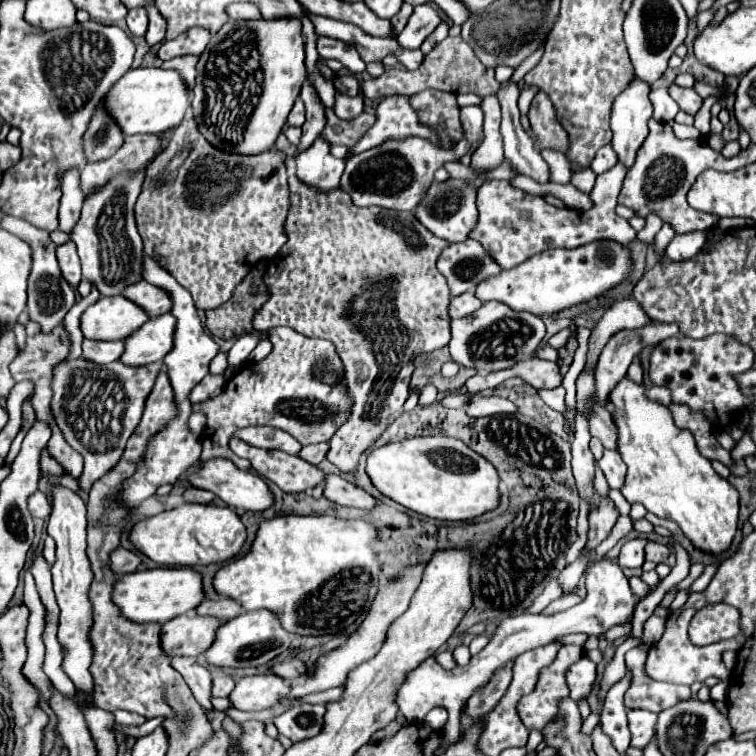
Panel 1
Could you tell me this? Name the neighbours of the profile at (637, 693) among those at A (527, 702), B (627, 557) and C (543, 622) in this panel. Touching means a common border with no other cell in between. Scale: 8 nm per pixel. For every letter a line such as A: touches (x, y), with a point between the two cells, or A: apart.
A: apart
B: apart
C: apart

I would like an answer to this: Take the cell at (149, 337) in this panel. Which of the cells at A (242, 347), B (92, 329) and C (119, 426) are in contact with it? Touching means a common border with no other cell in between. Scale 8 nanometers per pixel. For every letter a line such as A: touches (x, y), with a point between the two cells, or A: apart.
A: apart
B: touches (137, 329)
C: touches (138, 365)

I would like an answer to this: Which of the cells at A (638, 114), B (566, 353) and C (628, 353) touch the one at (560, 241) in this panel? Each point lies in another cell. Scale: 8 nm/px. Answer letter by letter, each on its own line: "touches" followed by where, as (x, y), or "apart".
A: touches (622, 165)
B: apart
C: apart

